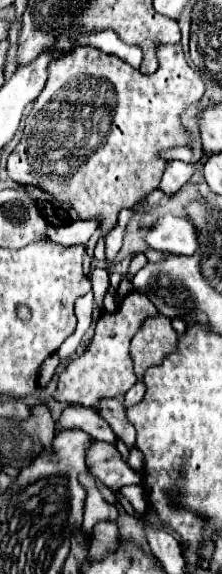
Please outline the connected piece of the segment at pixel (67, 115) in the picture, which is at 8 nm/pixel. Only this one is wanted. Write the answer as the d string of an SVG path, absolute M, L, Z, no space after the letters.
M181 43L159 47L157 59L159 59L159 69L153 75L143 75L139 69L133 69L129 63L121 61L115 55L107 55L107 53L103 53L103 51L95 49L95 47L75 47L73 51L69 51L69 55L61 55L61 59L53 59L53 63L49 63L49 79L47 79L41 95L35 99L35 105L33 105L33 109L31 109L27 121L25 121L25 131L23 131L23 137L19 141L19 151L21 151L21 183L23 185L37 185L37 187L53 191L65 205L73 207L79 213L81 219L99 219L99 231L103 235L101 235L101 243L97 243L97 247L95 247L95 257L97 259L105 259L105 237L117 225L117 213L119 213L119 209L131 207L145 193L153 191L159 185L161 175L163 175L163 171L167 167L167 159L163 159L161 153L167 151L167 149L173 149L177 145L189 145L193 141L191 131L187 131L183 127L183 123L181 123L181 115L187 109L197 107L201 103L203 93L205 93L205 83L203 83L201 75L193 67L189 67L189 63L185 61Z

